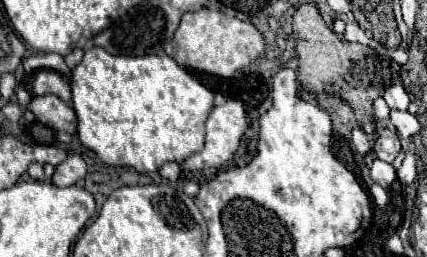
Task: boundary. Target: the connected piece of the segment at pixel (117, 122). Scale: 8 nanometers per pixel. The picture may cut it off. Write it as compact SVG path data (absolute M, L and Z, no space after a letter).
M90 46L84 50L82 62L70 72L70 88L78 118L78 138L86 148L94 150L104 164L156 172L164 162L182 162L204 146L204 122L214 106L214 94L170 56L112 56L100 46Z

